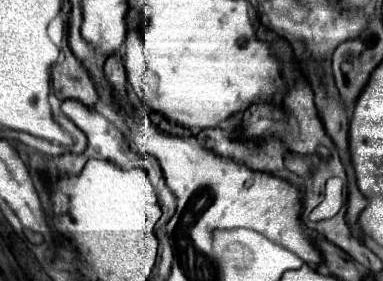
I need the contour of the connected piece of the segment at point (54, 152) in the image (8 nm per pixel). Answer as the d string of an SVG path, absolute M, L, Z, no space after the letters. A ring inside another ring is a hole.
M8 131L8 135L10 135L12 139L16 139L16 141L24 143L24 145L28 145L28 147L32 147L32 149L40 151L42 155L48 155L48 157L60 157L62 153L66 153L66 149L64 149L64 147L60 147L60 145L54 145L54 143L48 143L48 141L42 141L42 139L36 139L36 137L32 137L32 135L26 135L26 133Z

